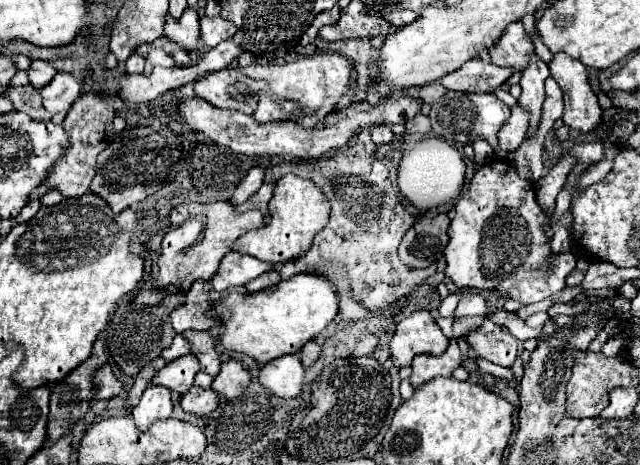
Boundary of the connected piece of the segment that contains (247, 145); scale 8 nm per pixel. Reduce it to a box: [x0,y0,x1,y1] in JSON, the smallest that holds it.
[178,96,422,158]

